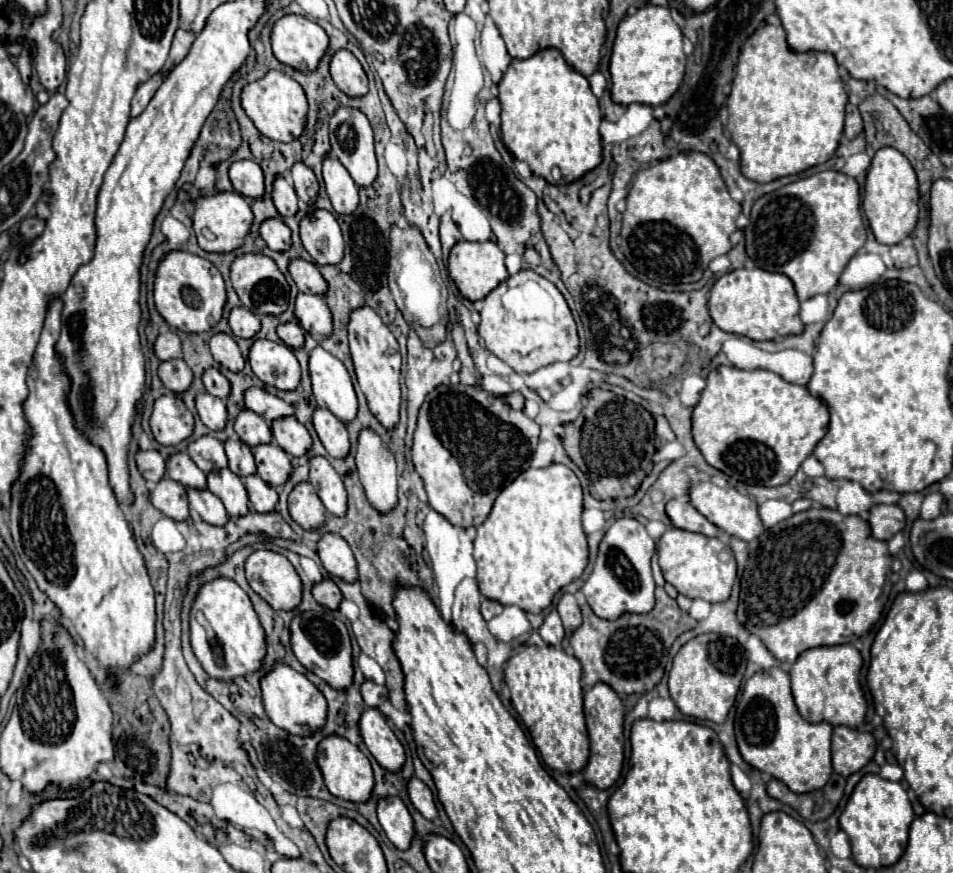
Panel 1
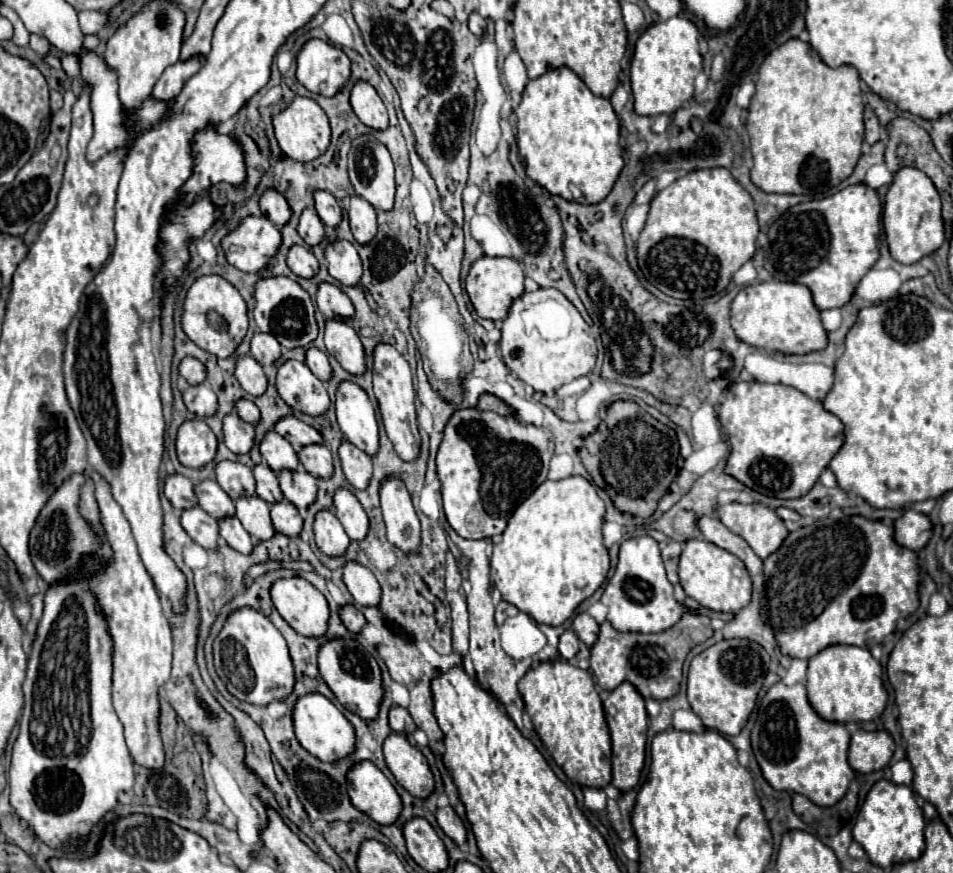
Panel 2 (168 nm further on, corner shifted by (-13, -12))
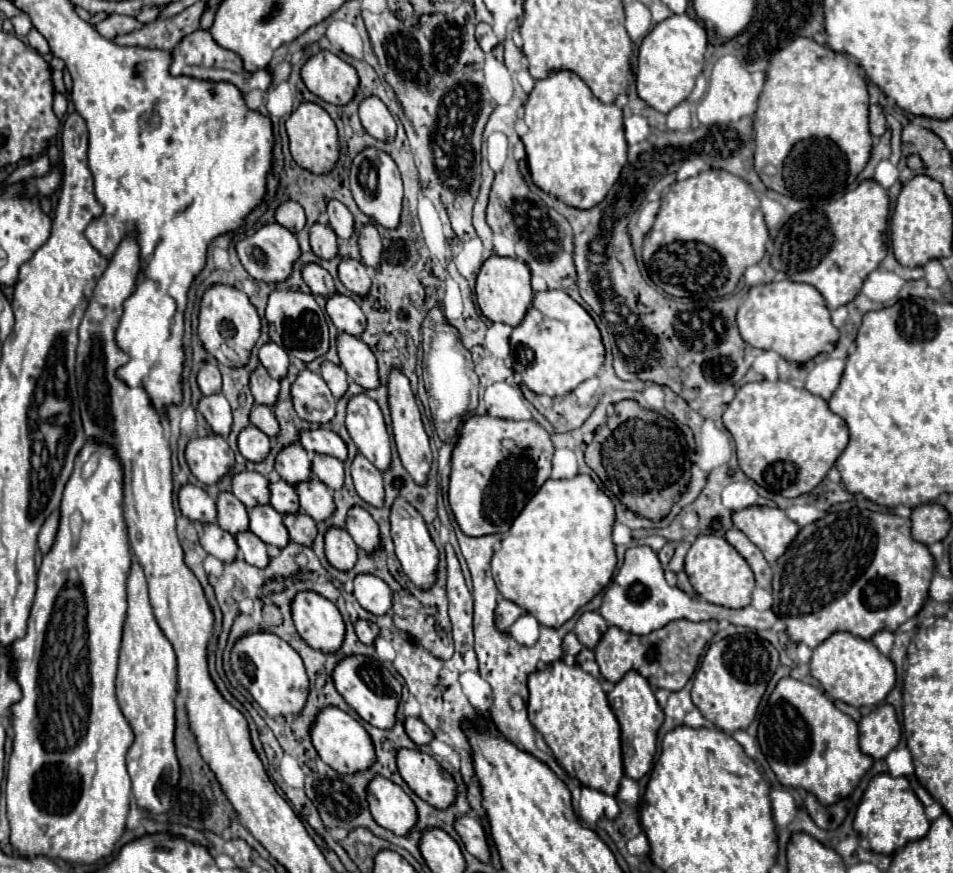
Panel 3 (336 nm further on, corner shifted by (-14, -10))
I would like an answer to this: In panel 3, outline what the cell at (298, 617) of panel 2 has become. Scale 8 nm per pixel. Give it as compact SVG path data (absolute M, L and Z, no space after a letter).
M303 591L291 603L293 623L303 641L323 653L335 653L345 639L345 623L339 609L325 597Z

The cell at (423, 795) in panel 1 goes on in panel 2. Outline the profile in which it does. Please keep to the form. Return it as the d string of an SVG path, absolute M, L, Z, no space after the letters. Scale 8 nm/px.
M450 805L436 811L436 821L438 821L440 829L452 841L456 841L456 845L464 845L466 843L466 827L464 827L464 823L460 821L460 817L454 813L454 809Z

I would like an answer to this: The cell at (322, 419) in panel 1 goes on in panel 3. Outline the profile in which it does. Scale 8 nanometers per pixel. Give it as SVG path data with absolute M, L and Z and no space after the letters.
M361 453L353 459L351 477L353 477L355 489L363 501L367 501L373 507L383 507L383 501L385 501L383 477L375 469L375 465L371 465Z

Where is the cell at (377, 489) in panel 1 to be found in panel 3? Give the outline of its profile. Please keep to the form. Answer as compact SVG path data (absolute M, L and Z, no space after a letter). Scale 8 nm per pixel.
M395 499L393 507L391 507L391 537L395 543L395 553L397 559L401 561L401 567L405 571L405 575L423 591L431 589L435 585L437 579L437 565L439 565L439 549L435 547L427 525L423 521L423 517L419 515L419 511L407 503L405 499Z

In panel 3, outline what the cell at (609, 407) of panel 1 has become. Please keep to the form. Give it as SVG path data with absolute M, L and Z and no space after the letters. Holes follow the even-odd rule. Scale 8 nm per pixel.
M635 401L615 403L613 417L615 429L601 445L601 461L607 473L603 485L619 497L627 509L633 509L633 513L659 521L671 511L691 477L691 457L685 437L673 421L639 407ZM617 419L621 419L619 425Z

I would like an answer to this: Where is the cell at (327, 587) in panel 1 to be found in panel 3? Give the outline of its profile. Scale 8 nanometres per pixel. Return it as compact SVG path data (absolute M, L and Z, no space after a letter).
M359 619L359 621L355 623L355 633L357 633L357 637L359 637L361 643L365 643L365 645L373 645L375 639L379 637L379 627L377 627L375 623L371 623L371 621Z

